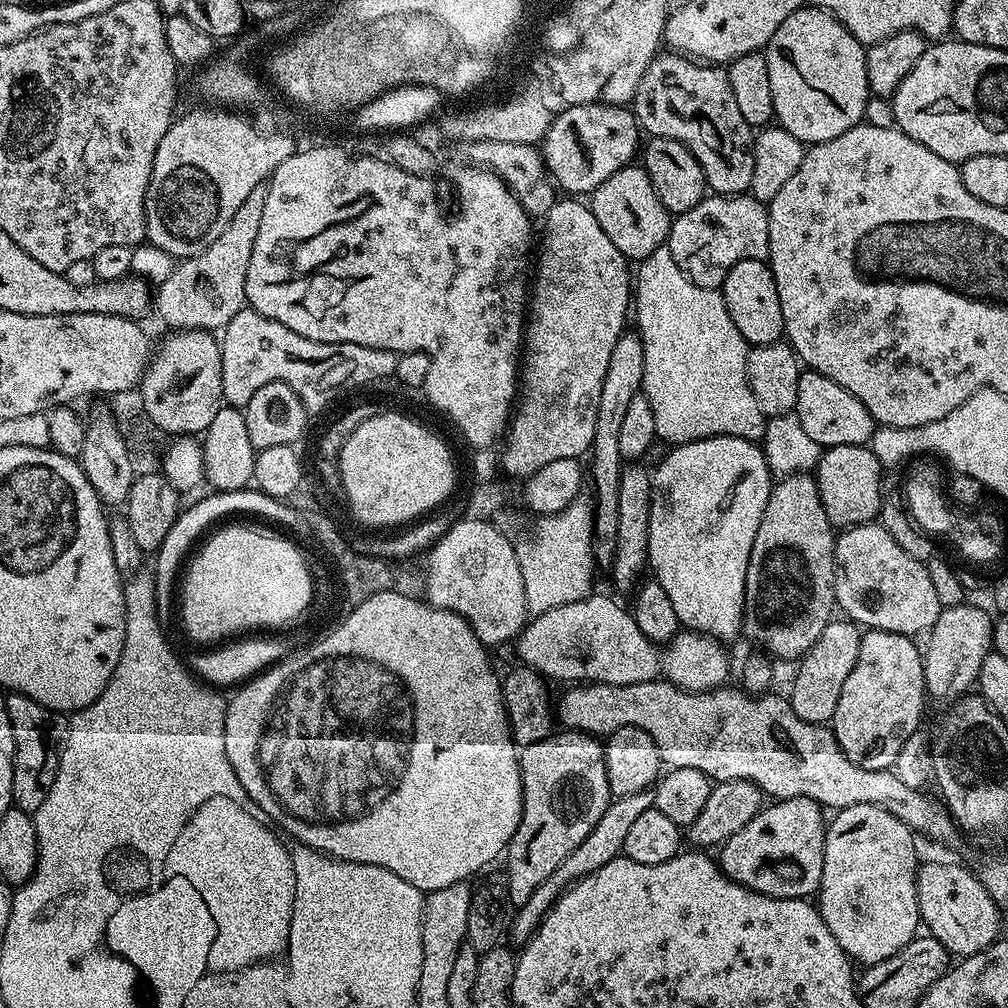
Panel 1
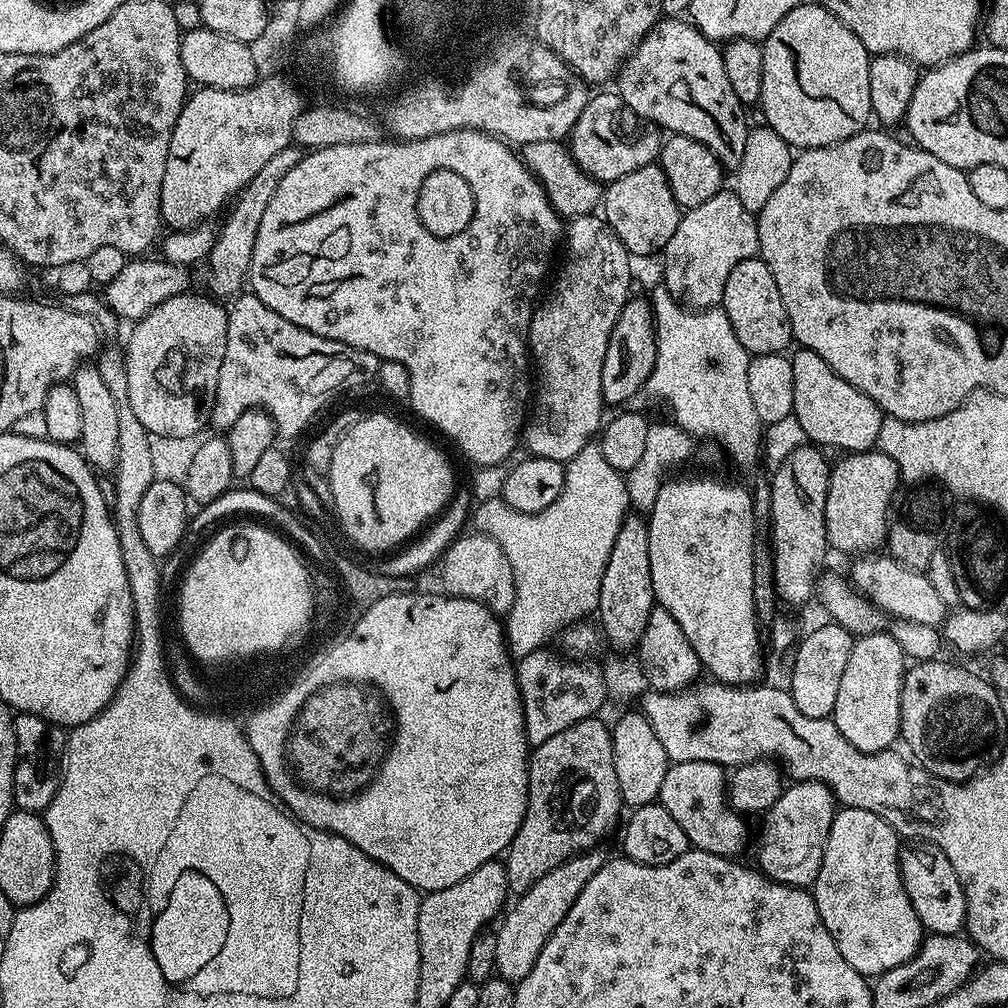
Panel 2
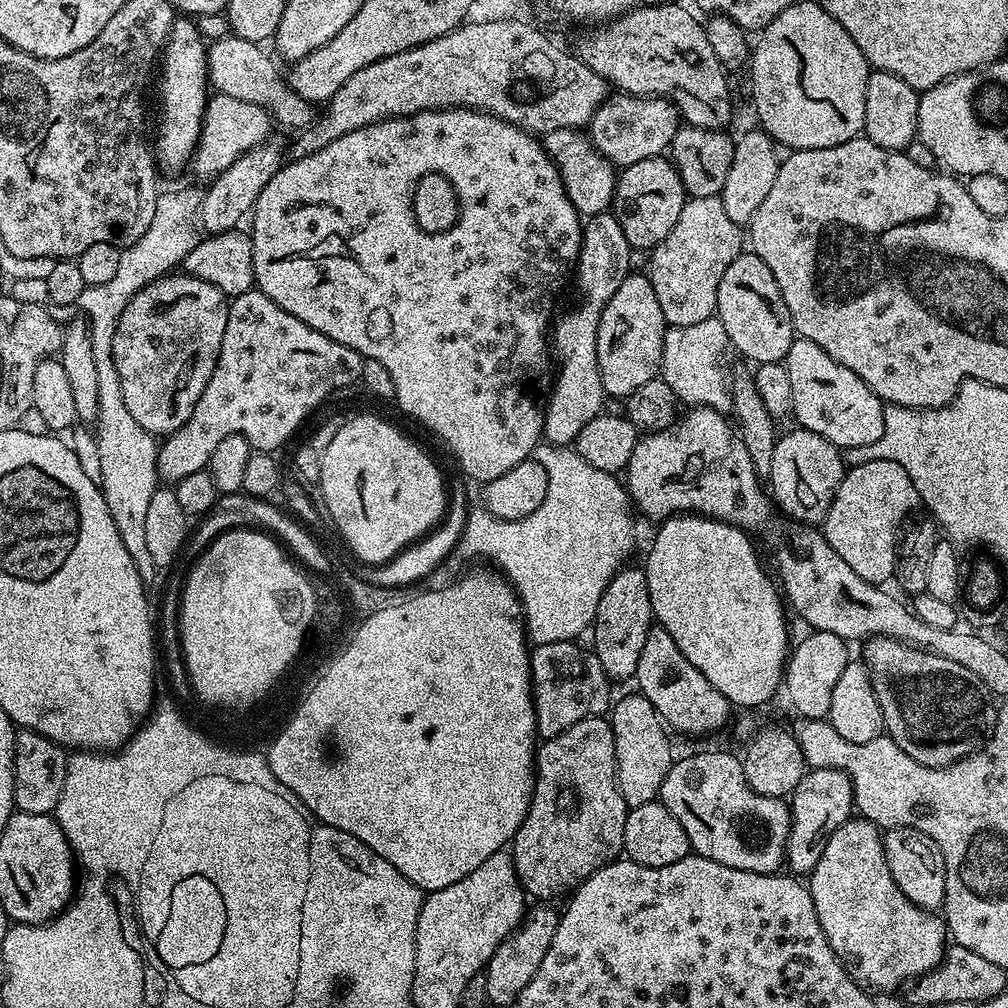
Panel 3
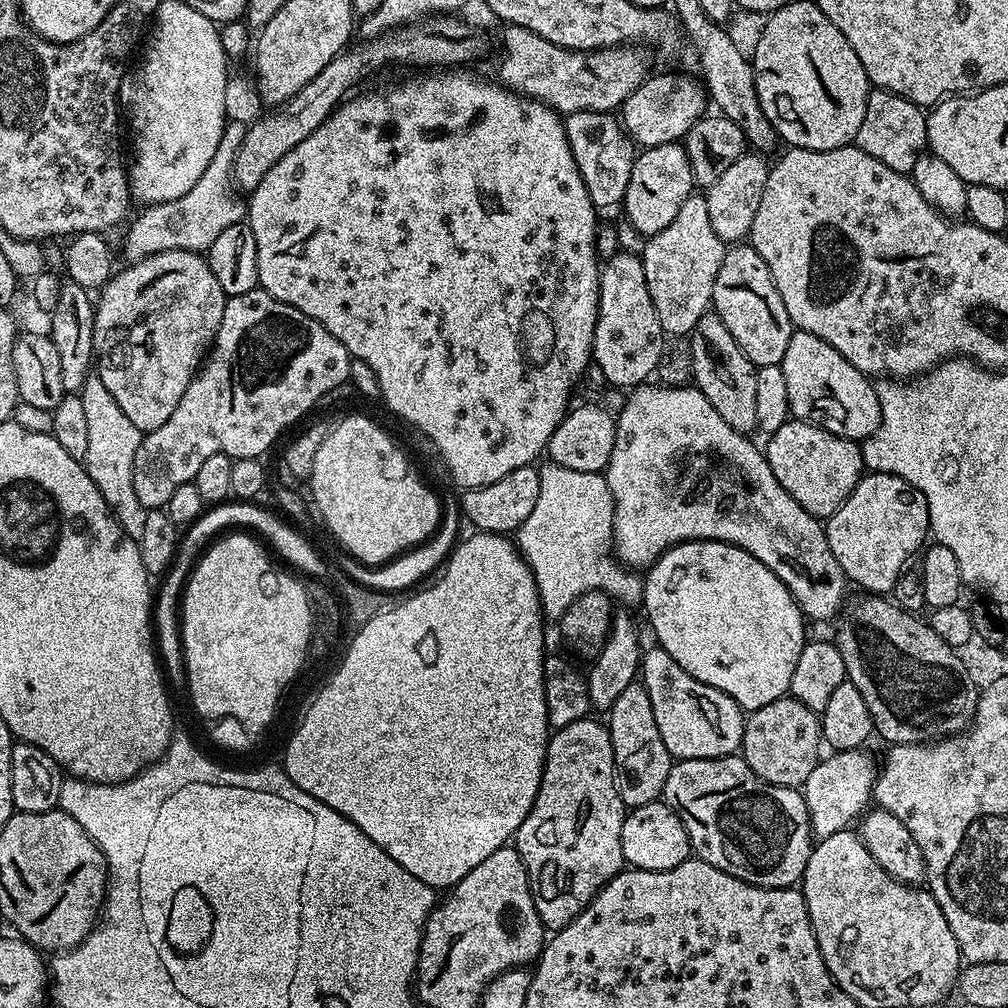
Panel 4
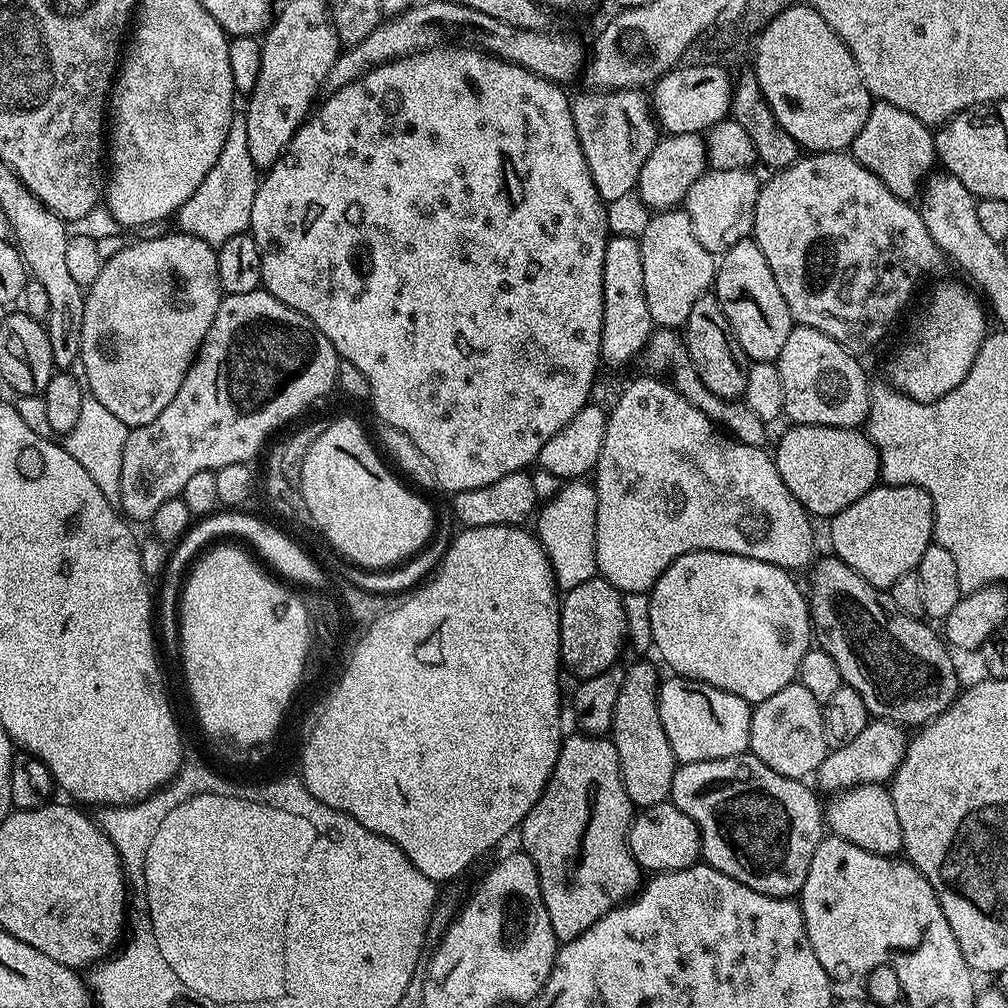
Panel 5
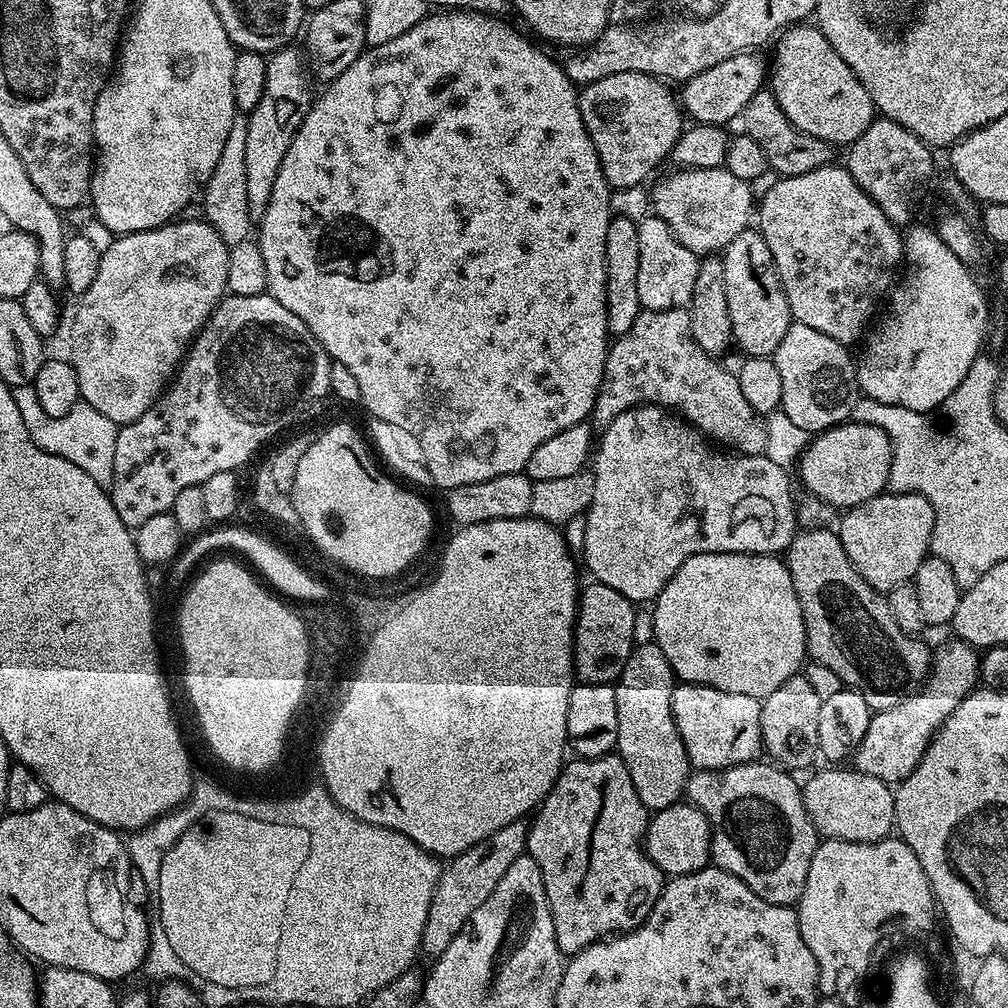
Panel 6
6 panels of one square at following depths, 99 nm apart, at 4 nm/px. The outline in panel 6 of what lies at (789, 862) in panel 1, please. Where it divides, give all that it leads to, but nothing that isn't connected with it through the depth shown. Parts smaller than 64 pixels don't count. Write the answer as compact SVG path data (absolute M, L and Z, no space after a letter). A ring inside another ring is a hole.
M949 640L949 644L935 649L928 679L919 690L898 702L898 706L881 708L873 715L870 726L866 726L866 738L862 738L854 753L857 772L870 774L890 786L899 785L918 766L932 743L932 737L944 725L946 718L950 718L958 704L977 687L980 679L980 656L977 649L962 640Z

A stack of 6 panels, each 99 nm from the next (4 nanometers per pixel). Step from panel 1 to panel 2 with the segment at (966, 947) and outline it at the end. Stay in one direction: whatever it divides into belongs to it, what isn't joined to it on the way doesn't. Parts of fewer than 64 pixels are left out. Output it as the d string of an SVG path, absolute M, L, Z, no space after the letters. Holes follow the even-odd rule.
M931 842L905 843L900 850L900 873L906 894L929 933L955 936L965 927L968 907L962 882L958 882L958 874L954 874L950 858L946 858L946 854L938 845Z

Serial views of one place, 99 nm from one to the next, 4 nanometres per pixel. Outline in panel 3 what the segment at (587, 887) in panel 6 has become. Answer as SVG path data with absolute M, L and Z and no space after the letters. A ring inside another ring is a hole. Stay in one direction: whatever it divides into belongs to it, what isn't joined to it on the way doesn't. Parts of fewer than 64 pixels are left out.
M591 716L582 722L574 722L574 726L570 726L570 730L562 730L562 734L558 734L558 738L550 738L543 741L536 749L536 785L532 791L532 801L522 826L510 841L512 861L516 867L520 885L524 887L525 893L529 897L537 896L535 899L540 902L551 901L553 899L551 896L556 896L559 892L566 891L565 893L567 893L569 890L575 889L583 884L588 877L594 875L599 868L611 864L624 850L624 827L626 826L628 810L628 803L622 798L620 787L616 785L616 751L614 750L612 725L604 716Z

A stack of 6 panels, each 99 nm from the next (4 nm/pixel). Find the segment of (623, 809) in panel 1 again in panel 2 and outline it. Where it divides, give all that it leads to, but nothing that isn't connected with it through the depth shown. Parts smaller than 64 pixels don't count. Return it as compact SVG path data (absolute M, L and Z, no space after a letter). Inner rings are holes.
M604 846L590 848L587 852L581 852L580 855L572 856L566 862L554 866L550 874L542 874L538 882L534 882L511 901L510 907L499 921L500 928L495 929L495 975L499 979L519 982L526 978L526 974L530 974L530 970L534 970L534 962L538 962L542 946L546 946L550 934L558 930L562 918L566 918L570 906L574 906L574 898L582 894L586 882L590 882L590 878L594 878L594 874L598 874L598 870L602 870L602 866L609 859L610 852L607 852Z

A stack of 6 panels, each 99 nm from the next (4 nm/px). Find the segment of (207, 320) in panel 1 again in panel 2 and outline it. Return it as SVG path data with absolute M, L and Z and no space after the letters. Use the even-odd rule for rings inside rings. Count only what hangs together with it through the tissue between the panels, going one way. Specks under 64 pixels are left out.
M295 143L287 144L282 150L278 150L278 154L268 159L263 164L262 170L258 170L258 174L254 174L254 178L250 178L250 182L246 182L246 186L236 193L227 209L228 217L225 218L224 225L219 225L216 241L206 259L208 288L212 291L209 293L213 297L232 298L243 289L240 288L243 284L245 287L249 279L248 268L252 264L254 242L258 238L258 226L262 226L262 214L266 214L266 206L270 206L270 198L274 198L274 190L278 190L278 182L282 182L282 178L286 178L286 174L290 174L290 170L298 166L298 162L305 154L303 147Z

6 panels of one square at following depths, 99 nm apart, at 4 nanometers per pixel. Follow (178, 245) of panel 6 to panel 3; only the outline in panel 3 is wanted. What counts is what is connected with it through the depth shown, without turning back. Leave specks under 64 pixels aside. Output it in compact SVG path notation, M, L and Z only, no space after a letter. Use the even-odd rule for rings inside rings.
M165 274L130 298L116 327L112 357L118 370L118 382L122 382L126 410L130 410L142 430L157 438L167 438L188 421L190 414L194 414L194 406L198 398L202 398L202 390L206 390L206 382L210 382L222 350L229 303L229 297L218 290L218 286L210 286L210 282L202 282L202 278L187 274Z

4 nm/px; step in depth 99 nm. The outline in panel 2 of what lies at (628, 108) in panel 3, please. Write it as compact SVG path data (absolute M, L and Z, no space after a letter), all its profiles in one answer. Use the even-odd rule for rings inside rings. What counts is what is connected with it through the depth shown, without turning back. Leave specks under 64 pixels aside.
M608 90L597 91L600 92L597 96L596 93L589 95L588 104L582 114L578 114L578 120L572 127L570 147L574 162L578 162L587 176L601 182L611 182L626 174L634 174L634 170L642 166L657 163L662 136L659 131L648 130L652 132L642 133L637 140L620 140L620 132L616 129L616 119L622 113L620 94L615 90L604 91Z

